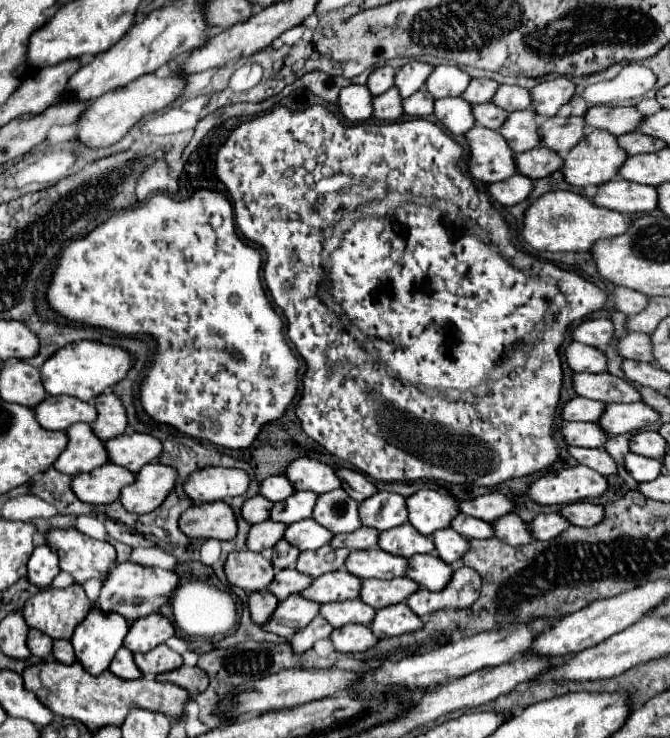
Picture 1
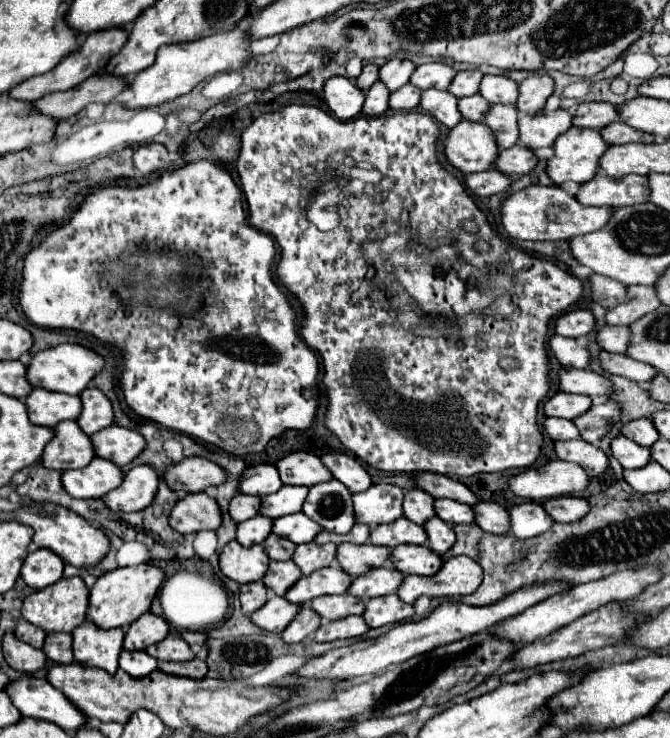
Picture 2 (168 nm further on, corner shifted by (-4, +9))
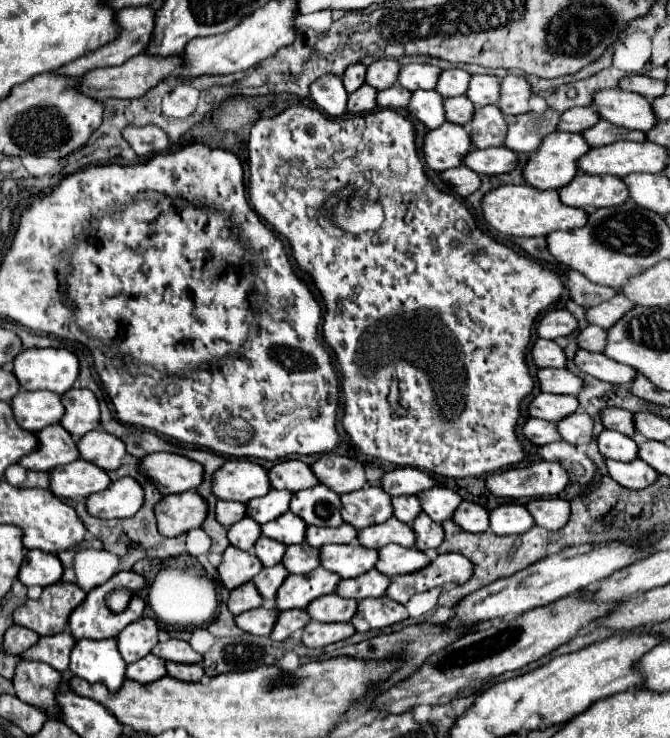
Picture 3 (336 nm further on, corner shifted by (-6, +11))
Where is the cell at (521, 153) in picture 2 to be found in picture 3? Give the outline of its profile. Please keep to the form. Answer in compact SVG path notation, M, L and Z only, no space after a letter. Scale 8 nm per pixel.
M497 146L497 148L487 148L487 150L477 150L473 148L465 160L461 162L463 166L471 168L477 174L485 174L485 176L497 176L497 174L505 174L517 168L517 154L511 152L505 146Z

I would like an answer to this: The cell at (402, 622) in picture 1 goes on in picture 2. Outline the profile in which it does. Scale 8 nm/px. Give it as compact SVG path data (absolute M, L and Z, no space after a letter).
M393 594L393 596L381 596L381 598L369 600L363 618L371 628L379 628L385 624L409 620L413 618L413 614L415 614L415 608L411 604L401 602L397 594Z

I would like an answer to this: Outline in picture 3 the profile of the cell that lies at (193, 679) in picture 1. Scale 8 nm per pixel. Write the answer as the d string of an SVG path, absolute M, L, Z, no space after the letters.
M167 662L167 674L183 682L201 682L203 668L199 664L175 664Z

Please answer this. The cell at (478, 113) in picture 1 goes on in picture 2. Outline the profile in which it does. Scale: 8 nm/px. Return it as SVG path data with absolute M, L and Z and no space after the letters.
M473 94L467 98L459 98L459 110L463 114L463 118L473 120L473 122L481 122L481 118L485 118L485 110L489 110L489 102L485 102L485 98L481 98L481 94Z

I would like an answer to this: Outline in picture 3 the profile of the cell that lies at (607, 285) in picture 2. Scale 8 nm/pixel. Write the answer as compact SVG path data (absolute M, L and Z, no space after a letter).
M569 270L569 274L567 274L567 288L569 288L569 298L583 308L596 306L617 294L615 288L593 284L583 274L579 274L575 270Z

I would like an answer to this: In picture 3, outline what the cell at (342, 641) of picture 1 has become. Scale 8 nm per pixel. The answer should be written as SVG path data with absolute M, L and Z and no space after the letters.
M311 620L307 628L303 628L303 644L307 648L323 648L327 644L335 644L355 634L355 628L349 622L343 624L323 624Z

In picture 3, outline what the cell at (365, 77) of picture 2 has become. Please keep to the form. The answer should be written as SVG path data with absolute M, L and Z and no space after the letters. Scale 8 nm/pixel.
M351 64L345 68L341 80L343 80L343 86L347 92L355 92L363 82L365 82L365 66L363 64Z

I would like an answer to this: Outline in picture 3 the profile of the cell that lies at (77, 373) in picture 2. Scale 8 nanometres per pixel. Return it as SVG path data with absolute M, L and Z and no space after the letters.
M31 348L13 360L13 374L25 390L65 394L79 376L79 360L63 348Z

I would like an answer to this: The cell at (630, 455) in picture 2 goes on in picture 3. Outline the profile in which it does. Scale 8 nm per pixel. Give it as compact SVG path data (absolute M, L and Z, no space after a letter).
M603 430L597 436L597 446L599 446L599 452L605 458L621 460L621 462L635 460L637 458L637 448L639 448L633 438L621 434L621 432L615 432L615 430Z

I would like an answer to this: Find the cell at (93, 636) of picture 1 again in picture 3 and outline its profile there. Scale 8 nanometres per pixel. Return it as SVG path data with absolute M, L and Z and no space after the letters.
M79 640L71 652L69 670L91 684L105 682L109 692L121 688L125 668L127 664L119 656L115 640Z

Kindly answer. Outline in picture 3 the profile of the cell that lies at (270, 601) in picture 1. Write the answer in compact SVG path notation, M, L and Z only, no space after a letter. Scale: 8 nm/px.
M247 582L247 584L231 590L231 596L227 600L227 608L231 610L231 614L241 614L245 610L259 608L259 606L261 606L261 596L253 582Z

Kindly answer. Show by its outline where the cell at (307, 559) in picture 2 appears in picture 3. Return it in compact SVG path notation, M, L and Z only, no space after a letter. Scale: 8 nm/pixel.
M305 542L293 544L287 546L287 552L281 562L289 570L289 574L307 574L319 566L319 550L311 548Z

